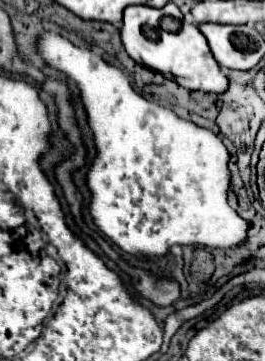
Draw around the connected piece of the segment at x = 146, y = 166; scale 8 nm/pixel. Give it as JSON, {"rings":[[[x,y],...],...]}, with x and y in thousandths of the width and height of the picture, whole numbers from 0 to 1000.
{"rings":[[[158,89],[140,116],[147,155],[185,183],[245,199],[268,222],[283,222],[306,249],[321,305],[336,321],[336,349],[351,360],[358,404],[374,416],[336,476],[343,598],[358,620],[464,698],[502,709],[592,715],[592,709],[623,709],[645,693],[645,681],[668,681],[668,676],[864,687],[902,676],[932,654],[925,643],[932,615],[917,604],[872,609],[872,587],[857,582],[834,587],[834,571],[864,571],[857,565],[864,427],[842,393],[796,360],[736,349],[728,338],[675,327],[638,299],[592,294],[585,283],[532,271],[494,244],[479,205],[389,172],[343,139],[283,133],[260,111],[196,89]]]}

